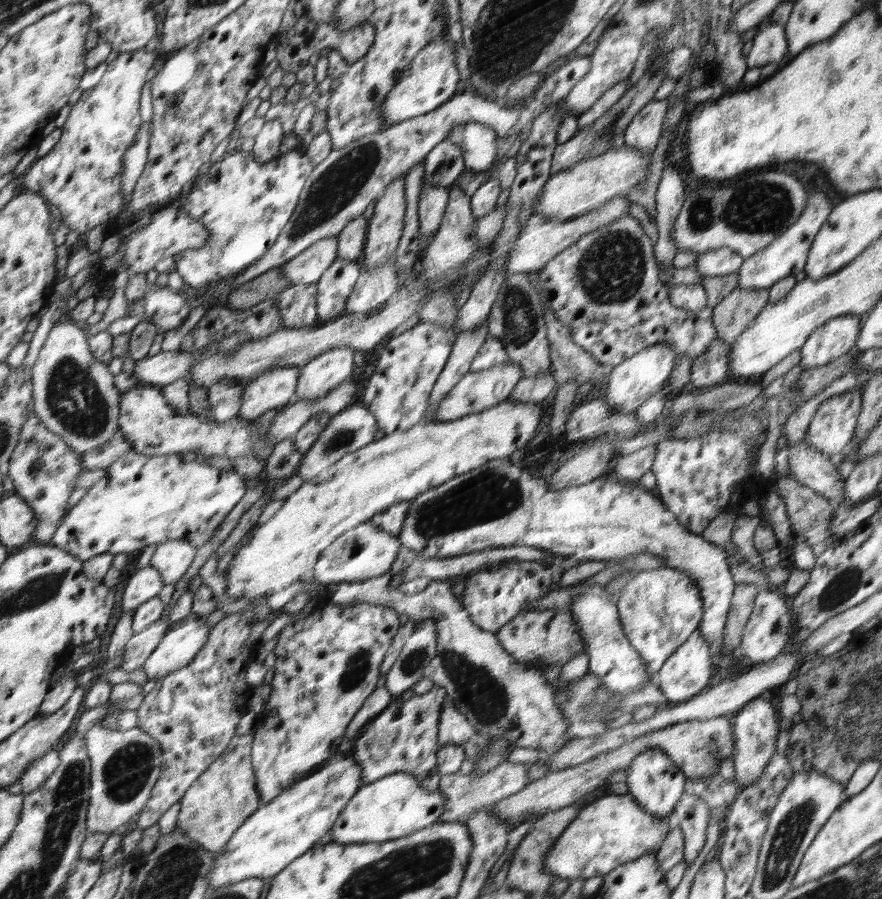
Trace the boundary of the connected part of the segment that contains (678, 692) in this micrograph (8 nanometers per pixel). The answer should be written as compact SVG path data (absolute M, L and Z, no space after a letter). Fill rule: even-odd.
M698 630L693 632L693 635L682 644L682 647L673 652L673 656L666 660L664 667L656 675L656 686L666 696L665 705L676 705L688 701L688 698L693 698L696 694L700 695L702 688L706 686L708 678L710 678L710 646L709 640L702 637Z

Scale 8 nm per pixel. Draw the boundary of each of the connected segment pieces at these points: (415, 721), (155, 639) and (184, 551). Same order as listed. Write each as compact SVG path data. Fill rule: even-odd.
M434 685L430 691L414 695L410 700L395 699L362 729L353 741L353 756L361 765L364 785L377 783L384 776L405 773L416 777L429 791L440 788L441 774L436 761L440 743L436 741L436 736L440 733L441 716L447 696L448 690Z
M169 614L138 634L130 641L126 650L126 664L122 669L128 673L135 673L136 670L143 668L150 656L160 647L172 626L173 622Z
M187 540L160 543L152 565L160 570L166 584L177 584L192 568L199 549L193 542Z

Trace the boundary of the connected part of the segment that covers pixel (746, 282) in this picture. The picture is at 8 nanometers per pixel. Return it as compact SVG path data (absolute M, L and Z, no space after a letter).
M812 192L809 200L806 200L805 210L802 211L798 221L788 228L788 231L782 233L770 243L766 248L758 251L756 255L750 256L745 260L744 266L740 268L739 281L737 288L770 288L773 284L780 282L787 276L795 276L805 270L805 264L808 262L809 250L814 238L824 226L828 215L832 212L832 202L826 192Z

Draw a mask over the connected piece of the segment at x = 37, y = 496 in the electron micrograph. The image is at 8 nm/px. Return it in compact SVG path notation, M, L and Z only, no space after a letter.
M35 410L21 437L22 442L9 462L8 474L15 484L15 492L30 503L41 521L33 540L37 544L52 544L54 535L69 515L68 500L75 490L74 482L86 471L83 453L78 453L62 436L52 432Z

